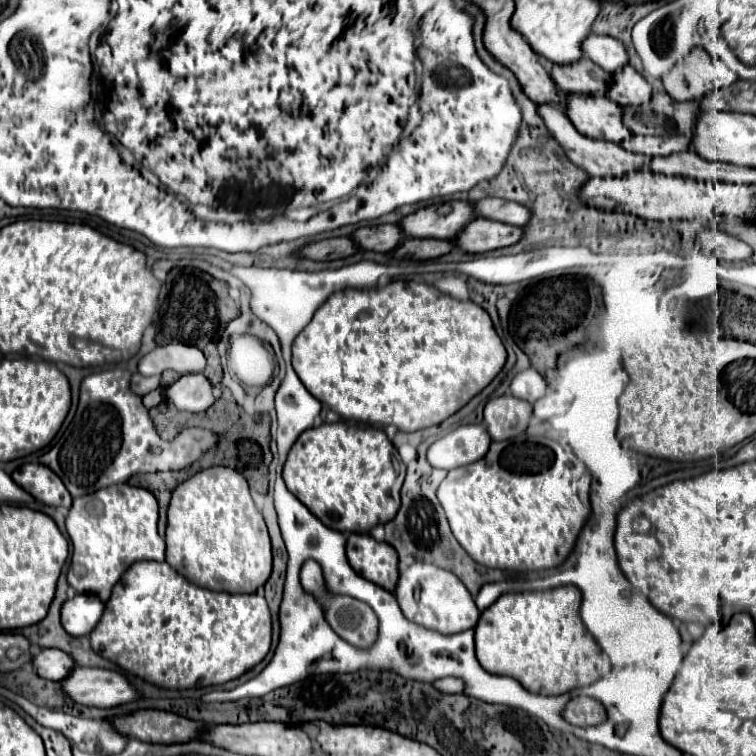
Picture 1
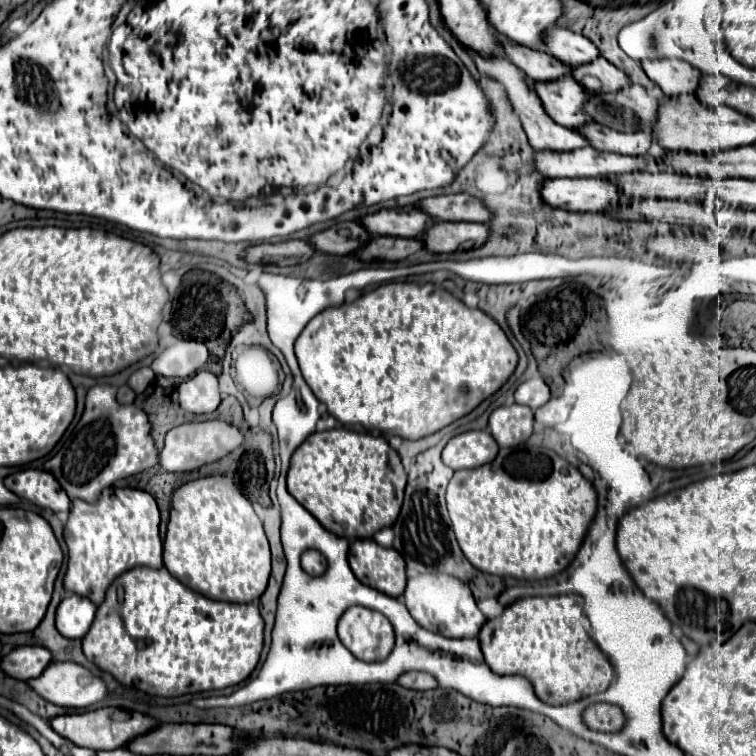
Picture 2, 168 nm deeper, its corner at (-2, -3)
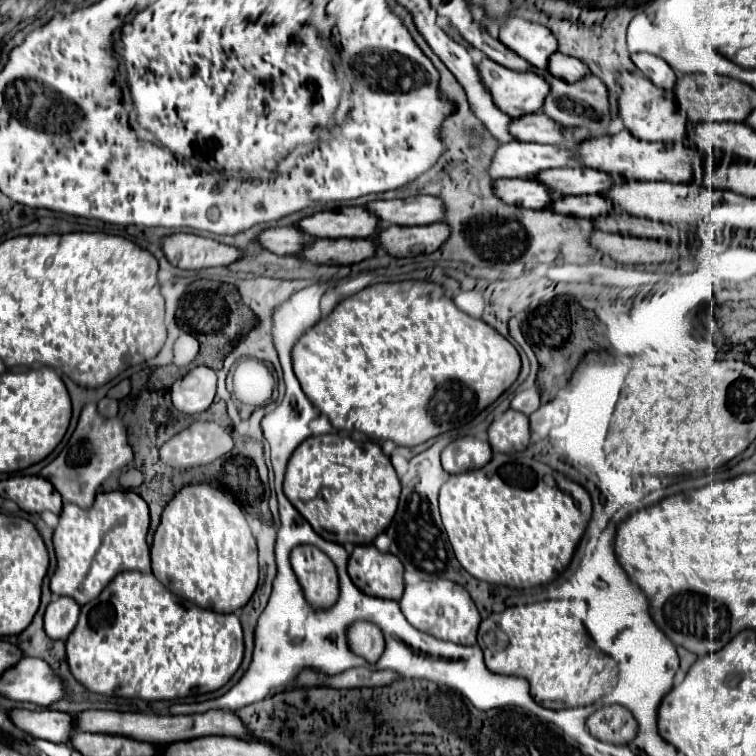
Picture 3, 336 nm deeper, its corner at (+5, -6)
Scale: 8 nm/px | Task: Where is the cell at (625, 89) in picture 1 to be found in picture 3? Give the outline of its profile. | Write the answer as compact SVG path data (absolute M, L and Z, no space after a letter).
M553 53L549 59L549 73L557 79L563 79L567 83L577 83L579 79L585 79L587 75L591 75L591 71L587 71L587 65L575 57L563 55L563 53Z

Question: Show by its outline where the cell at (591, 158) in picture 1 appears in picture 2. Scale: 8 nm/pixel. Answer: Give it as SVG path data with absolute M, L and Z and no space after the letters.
M464 48L470 58L474 60L476 68L486 74L488 78L500 82L506 88L508 100L512 102L512 110L516 112L516 116L520 118L520 124L528 136L528 142L534 150L574 150L574 148L582 148L588 146L588 142L584 140L584 136L572 132L570 128L564 128L560 124L556 124L554 120L550 120L550 116L546 116L546 112L542 110L542 102L538 100L538 96L534 96L534 90L530 86L530 82L526 80L526 74L520 68L514 68L514 64L510 64L506 58L502 56L482 56L480 52L474 52L472 48Z

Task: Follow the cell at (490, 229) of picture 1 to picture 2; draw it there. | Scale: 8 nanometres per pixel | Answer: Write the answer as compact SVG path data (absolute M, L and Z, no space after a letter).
M434 222L420 236L424 248L430 252L460 252L484 244L488 224L478 222Z

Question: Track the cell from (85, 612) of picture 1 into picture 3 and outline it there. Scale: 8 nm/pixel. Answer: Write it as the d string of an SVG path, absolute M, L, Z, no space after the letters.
M55 597L45 611L45 633L51 639L67 639L79 621L79 605L71 597Z

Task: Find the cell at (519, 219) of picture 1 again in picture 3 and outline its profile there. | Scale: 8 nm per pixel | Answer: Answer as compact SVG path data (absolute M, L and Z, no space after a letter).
M417 195L393 201L373 201L367 205L381 219L381 227L391 225L431 225L445 219L445 205L439 197Z

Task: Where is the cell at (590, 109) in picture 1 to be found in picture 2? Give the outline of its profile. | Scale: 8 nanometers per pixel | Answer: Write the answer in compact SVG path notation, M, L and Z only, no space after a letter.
M562 76L552 82L532 82L536 96L542 100L546 114L566 128L578 128L592 122L582 112L582 102L586 100L584 88L570 76Z

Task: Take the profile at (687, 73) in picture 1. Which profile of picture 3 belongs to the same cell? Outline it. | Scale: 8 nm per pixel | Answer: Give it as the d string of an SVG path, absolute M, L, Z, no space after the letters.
M633 53L631 61L637 65L637 69L651 79L661 89L673 89L677 83L677 73L659 57L651 53Z

